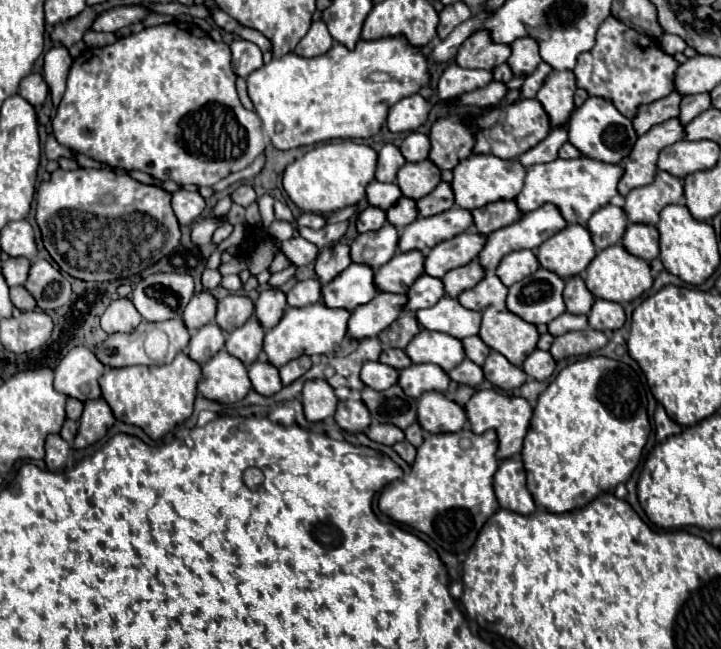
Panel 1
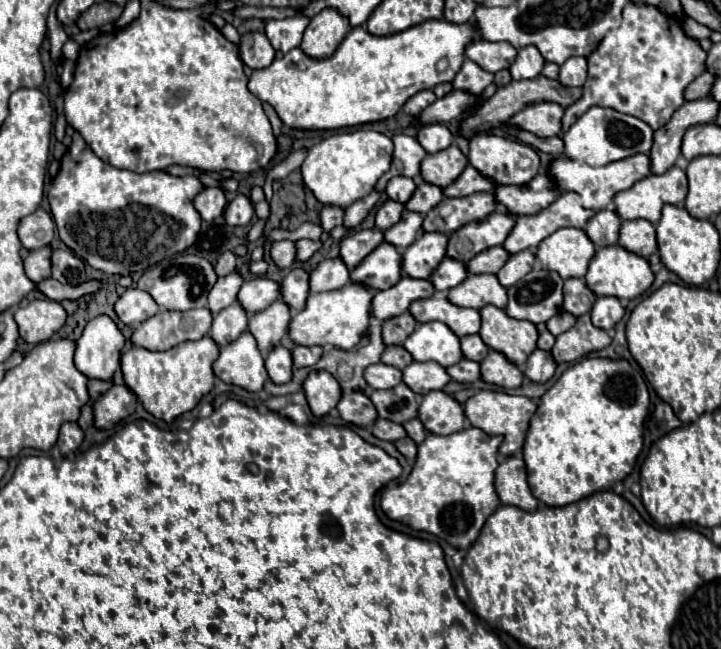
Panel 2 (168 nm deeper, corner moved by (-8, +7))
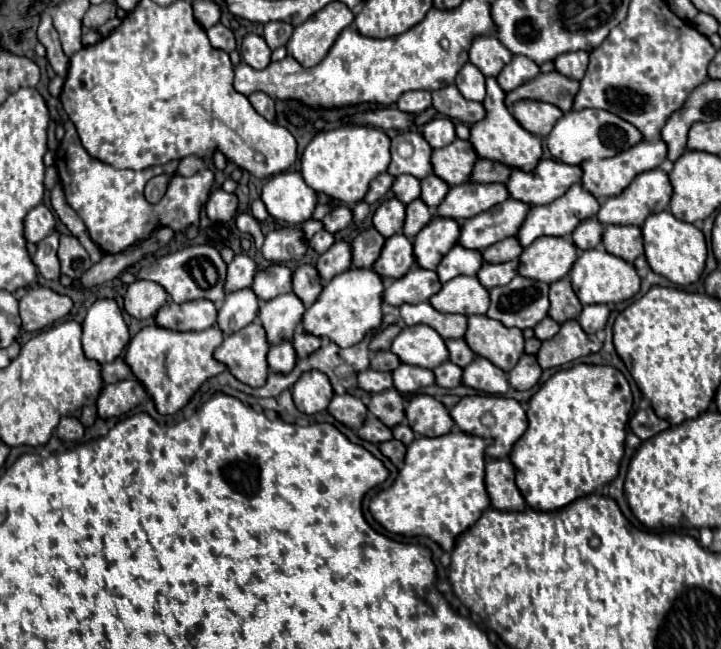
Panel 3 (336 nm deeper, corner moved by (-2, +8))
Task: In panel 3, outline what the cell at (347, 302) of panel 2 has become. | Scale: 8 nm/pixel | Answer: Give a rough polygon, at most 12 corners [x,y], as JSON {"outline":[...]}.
{"outline":[[355,270],[327,282],[303,332],[355,346],[381,324],[383,280]]}

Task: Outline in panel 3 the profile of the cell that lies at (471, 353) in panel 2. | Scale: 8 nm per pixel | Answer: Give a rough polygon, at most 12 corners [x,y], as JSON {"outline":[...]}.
{"outline":[[463,338],[447,340],[449,360],[465,368],[475,352]]}

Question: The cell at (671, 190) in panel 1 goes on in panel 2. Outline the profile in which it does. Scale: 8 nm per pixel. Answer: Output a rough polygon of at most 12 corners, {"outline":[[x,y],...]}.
{"outline":[[675,165],[613,197],[615,213],[653,225],[679,205],[687,177]]}

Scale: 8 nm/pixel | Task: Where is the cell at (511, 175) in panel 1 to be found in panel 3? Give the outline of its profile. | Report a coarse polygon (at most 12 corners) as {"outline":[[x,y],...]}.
{"outline":[[495,78],[471,126],[479,158],[535,170],[541,140],[519,126]]}

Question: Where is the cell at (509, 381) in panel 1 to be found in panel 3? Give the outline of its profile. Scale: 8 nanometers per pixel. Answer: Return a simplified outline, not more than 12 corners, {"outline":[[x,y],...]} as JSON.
{"outline":[[483,356],[463,368],[463,384],[487,394],[509,390],[507,374]]}

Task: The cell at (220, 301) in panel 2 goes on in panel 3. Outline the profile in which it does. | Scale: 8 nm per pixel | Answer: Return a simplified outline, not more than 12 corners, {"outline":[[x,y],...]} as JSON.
{"outline":[[237,254],[227,266],[225,292],[249,288],[255,262]]}

